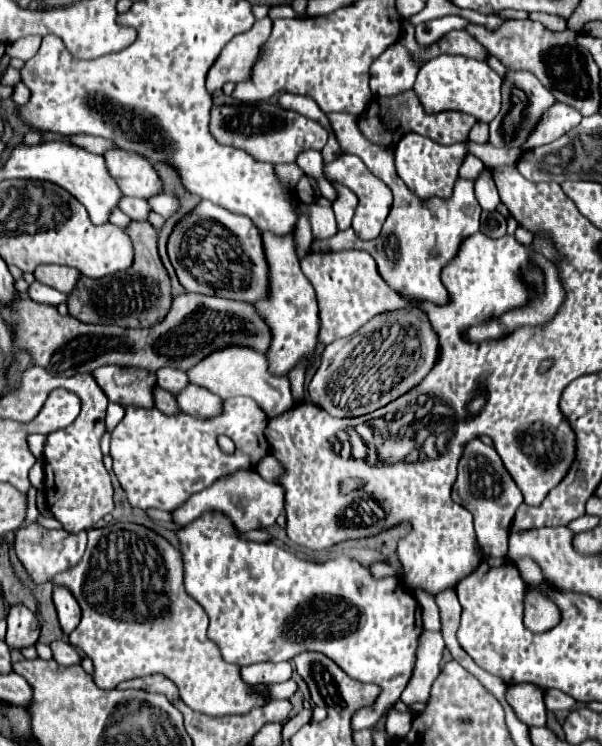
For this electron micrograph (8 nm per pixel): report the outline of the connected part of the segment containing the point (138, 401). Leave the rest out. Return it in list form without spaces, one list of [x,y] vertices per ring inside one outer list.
[[[105,365],[97,367],[93,379],[109,397],[109,401],[119,405],[137,405],[137,407],[153,407],[153,387],[155,373],[137,367],[115,367]]]

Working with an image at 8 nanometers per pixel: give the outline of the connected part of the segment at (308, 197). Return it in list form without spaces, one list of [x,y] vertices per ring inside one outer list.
[[[303,175],[299,185],[297,185],[297,197],[303,203],[313,203],[313,189],[319,189],[317,181],[313,177],[309,177],[309,175]]]

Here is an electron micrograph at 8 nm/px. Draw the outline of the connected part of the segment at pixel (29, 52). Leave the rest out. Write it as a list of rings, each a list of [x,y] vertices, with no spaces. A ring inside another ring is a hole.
[[[31,35],[31,37],[23,37],[23,39],[15,41],[15,43],[9,43],[5,47],[5,53],[9,57],[19,57],[19,59],[27,61],[37,53],[39,45],[41,45],[41,37],[39,35]]]

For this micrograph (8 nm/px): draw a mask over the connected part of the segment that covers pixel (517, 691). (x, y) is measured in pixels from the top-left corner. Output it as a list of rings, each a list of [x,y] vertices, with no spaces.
[[[529,683],[509,685],[505,699],[515,711],[517,719],[529,727],[543,727],[547,721],[547,709],[543,703],[543,691]]]

